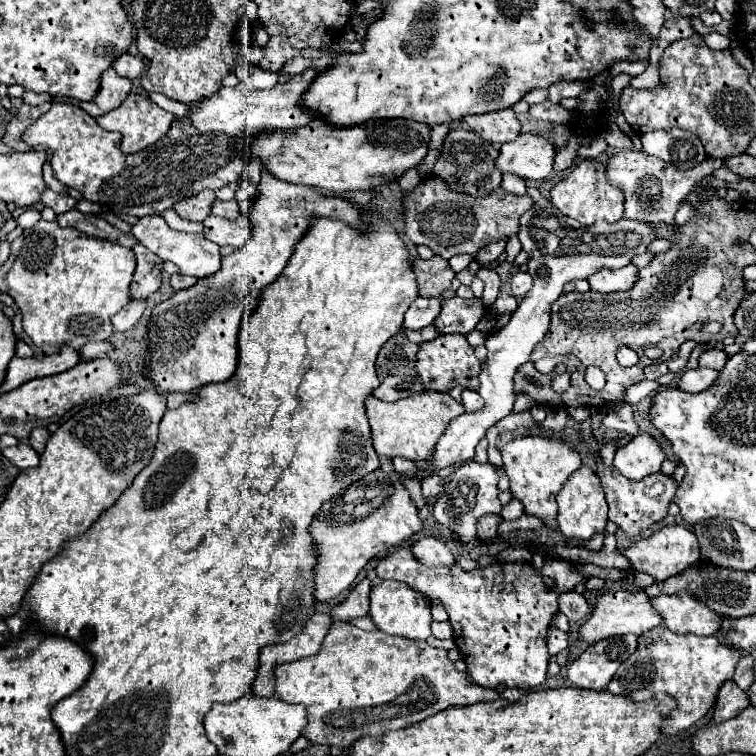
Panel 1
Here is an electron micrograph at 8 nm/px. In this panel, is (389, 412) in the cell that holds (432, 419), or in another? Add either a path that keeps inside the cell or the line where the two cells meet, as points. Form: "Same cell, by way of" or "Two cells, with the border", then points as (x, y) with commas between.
Same cell, by way of (411, 415)

